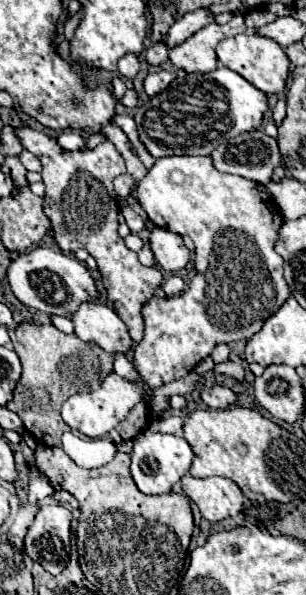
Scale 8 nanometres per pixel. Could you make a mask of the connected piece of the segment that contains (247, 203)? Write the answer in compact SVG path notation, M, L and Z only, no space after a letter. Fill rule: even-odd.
M166 156L156 160L148 176L140 182L138 202L156 226L176 232L180 236L190 236L194 240L196 276L190 280L184 296L154 296L142 306L144 338L142 342L132 346L132 364L140 376L138 382L126 380L116 372L110 372L102 380L100 388L92 390L86 396L74 394L64 402L62 420L72 430L78 430L88 438L102 438L106 432L118 426L138 402L144 402L148 406L154 420L156 416L152 412L152 388L186 376L202 358L206 358L214 350L216 344L250 340L290 296L290 288L282 276L282 258L274 250L274 242L282 226L282 216L276 208L276 202L262 184L256 184L242 176L218 172L212 166L210 156Z

